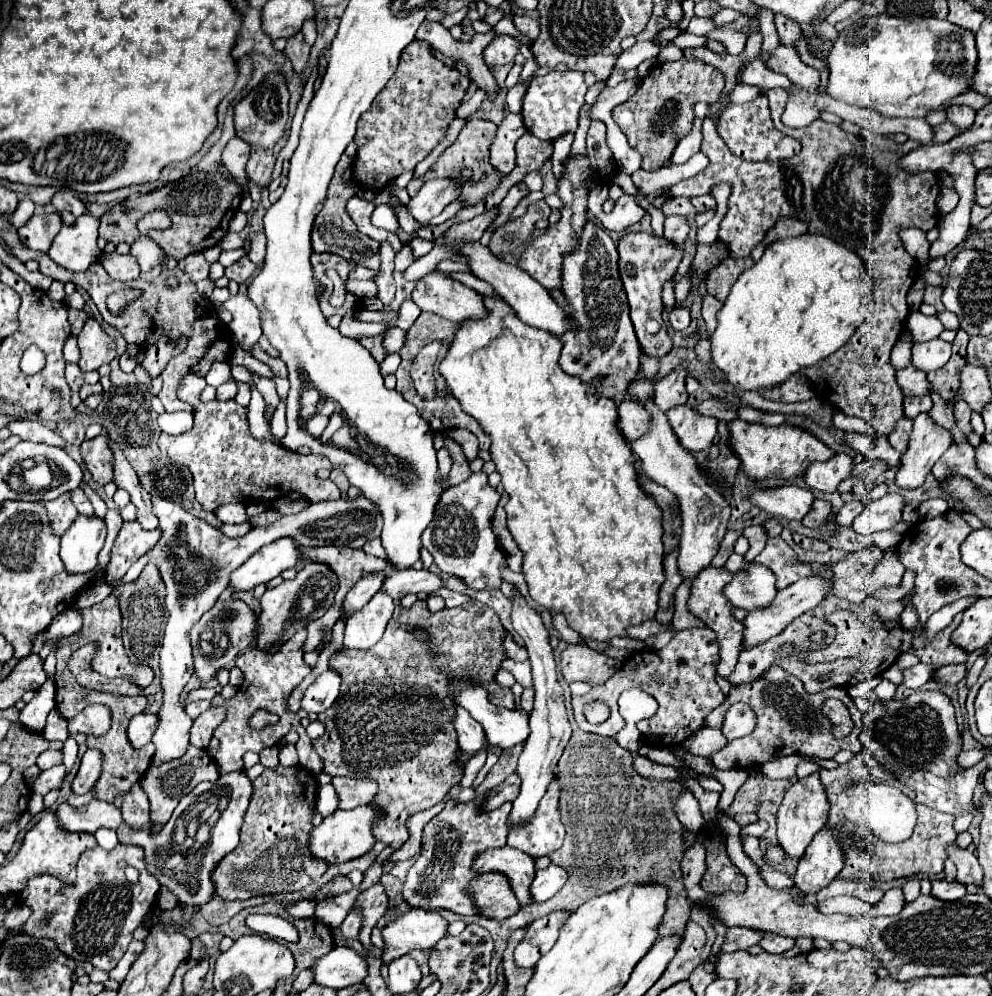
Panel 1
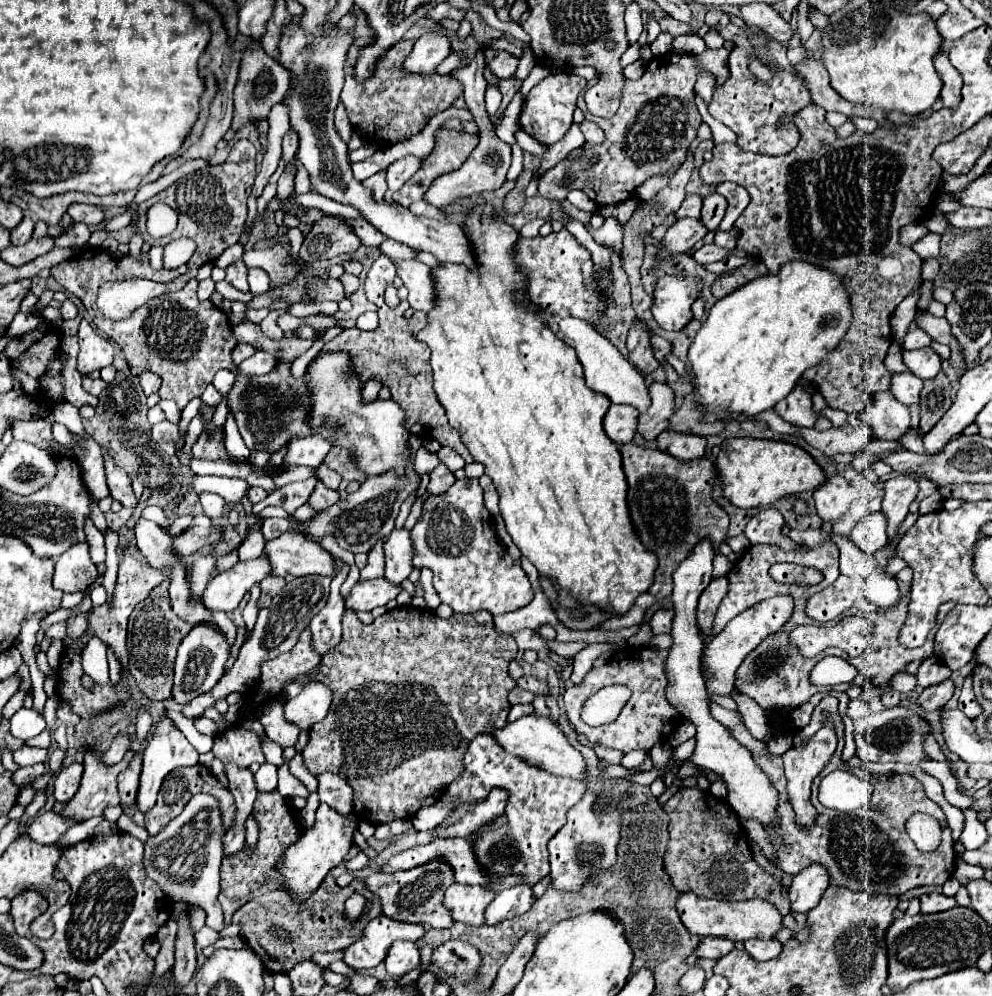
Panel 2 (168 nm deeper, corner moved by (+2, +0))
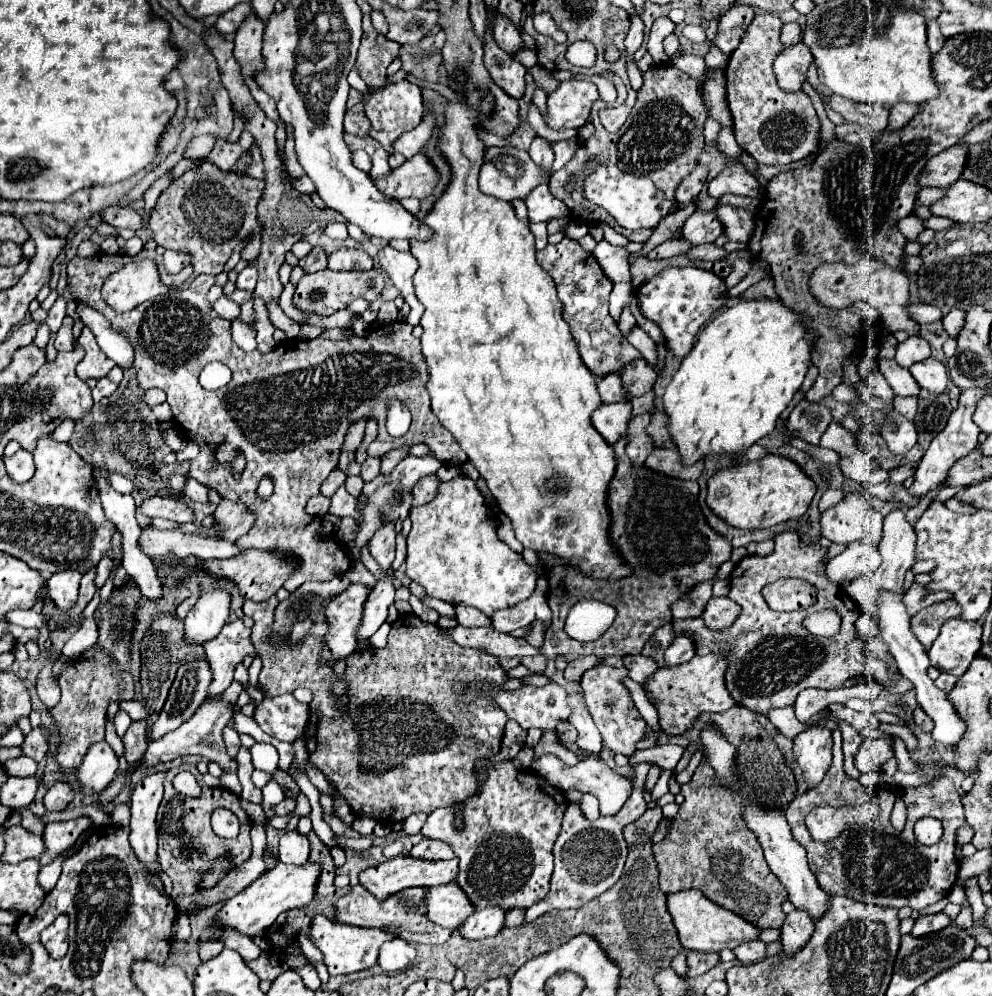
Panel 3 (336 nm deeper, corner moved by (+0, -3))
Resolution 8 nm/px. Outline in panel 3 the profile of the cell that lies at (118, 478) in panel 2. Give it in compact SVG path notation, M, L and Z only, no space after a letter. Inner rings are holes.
M151 496L145 498L139 506L143 516L149 518L165 518L175 522L193 522L193 512L187 508L187 504L173 496Z

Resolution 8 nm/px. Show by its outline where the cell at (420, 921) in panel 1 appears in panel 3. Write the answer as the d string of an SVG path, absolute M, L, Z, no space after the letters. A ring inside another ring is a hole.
M315 916L311 922L311 940L323 952L325 966L329 968L331 976L353 974L375 966L381 944L391 938L397 938L397 936L391 936L391 932L379 932L379 928L355 928L349 924L335 924L325 916Z

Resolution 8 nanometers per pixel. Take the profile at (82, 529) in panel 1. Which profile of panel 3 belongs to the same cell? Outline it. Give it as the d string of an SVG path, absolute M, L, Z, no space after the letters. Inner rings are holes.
M65 570L65 572L57 572L55 576L51 576L47 580L49 598L53 600L53 604L57 608L69 610L69 608L75 606L81 578L83 576L79 574L79 570Z

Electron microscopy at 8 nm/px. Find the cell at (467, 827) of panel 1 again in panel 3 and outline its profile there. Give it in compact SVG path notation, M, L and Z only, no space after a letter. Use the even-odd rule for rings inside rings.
M357 884L357 886L353 886L353 890L347 896L343 896L335 902L337 922L355 924L355 926L363 926L363 928L383 928L383 930L399 934L407 942L443 944L451 936L451 930L431 924L431 920L427 920L427 904L423 904L423 900L427 900L427 888L407 888L403 892L397 892L395 896L389 896L387 900L379 902L379 900L375 900L375 896L371 896L367 892L367 888Z

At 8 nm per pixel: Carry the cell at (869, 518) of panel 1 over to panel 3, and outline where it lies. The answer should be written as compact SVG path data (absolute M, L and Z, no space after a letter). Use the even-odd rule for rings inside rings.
M863 538L827 562L827 576L835 584L861 576L873 576L873 572L879 568L879 560L881 556L877 546L869 538Z

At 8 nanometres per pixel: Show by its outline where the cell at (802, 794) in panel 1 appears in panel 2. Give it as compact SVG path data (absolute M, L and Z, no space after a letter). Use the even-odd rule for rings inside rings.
M825 725L821 727L813 737L809 737L809 741L801 743L801 745L793 745L789 751L783 753L783 763L785 763L785 775L787 775L787 793L789 793L789 801L797 813L797 823L801 827L809 827L815 821L815 807L809 801L811 795L811 781L817 777L817 773L823 771L823 767L829 763L831 755L835 753L837 747L837 737L833 727Z

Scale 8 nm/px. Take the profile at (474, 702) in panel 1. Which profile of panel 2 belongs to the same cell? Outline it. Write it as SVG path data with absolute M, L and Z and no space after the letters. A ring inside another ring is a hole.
M535 715L521 717L515 723L507 723L505 729L501 729L501 733L495 733L495 739L499 741L499 745L505 751L515 753L517 757L527 761L529 765L545 769L555 777L569 777L569 779L579 779L579 781L587 779L587 763L585 763L585 759L565 739L565 735L557 729L557 725L551 719L535 717Z

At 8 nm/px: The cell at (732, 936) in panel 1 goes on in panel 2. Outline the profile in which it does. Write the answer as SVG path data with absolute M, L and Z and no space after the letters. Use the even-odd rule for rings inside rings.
M703 937L693 953L699 959L715 959L717 961L719 957L727 955L731 949L733 949L733 941L725 941L723 937Z

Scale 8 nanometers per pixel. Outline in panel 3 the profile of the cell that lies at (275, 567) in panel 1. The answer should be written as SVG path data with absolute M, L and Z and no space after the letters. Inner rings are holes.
M213 588L203 592L185 618L185 638L197 644L215 638L229 618L229 606L231 594L227 590Z

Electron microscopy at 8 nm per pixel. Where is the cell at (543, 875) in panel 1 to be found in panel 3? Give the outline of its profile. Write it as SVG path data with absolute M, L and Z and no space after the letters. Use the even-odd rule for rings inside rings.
M503 908L477 910L463 922L459 932L469 940L481 940L481 938L495 936L497 932L503 930L505 916L507 916L507 912L503 912Z

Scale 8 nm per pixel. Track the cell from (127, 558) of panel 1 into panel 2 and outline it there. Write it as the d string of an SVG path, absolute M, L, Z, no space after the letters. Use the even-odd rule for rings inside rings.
M186 515L175 519L172 525L169 527L168 534L173 537L181 534L189 527L193 526L193 516Z

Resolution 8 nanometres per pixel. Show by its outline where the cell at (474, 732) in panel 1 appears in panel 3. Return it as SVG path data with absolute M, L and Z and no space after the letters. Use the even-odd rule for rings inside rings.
M489 758L475 760L475 768L483 768L487 780L479 788L477 794L467 798L465 802L453 804L451 808L439 808L427 816L423 826L423 836L443 840L451 844L455 856L459 858L459 876L457 884L467 892L469 900L477 908L501 906L501 908L529 908L537 904L549 890L549 878L553 872L553 844L561 832L561 818L565 808L569 806L565 794L559 788L547 784L547 780L533 770L517 770L513 762L493 762ZM461 810L461 816L457 816ZM455 820L463 820L463 828L455 826Z

